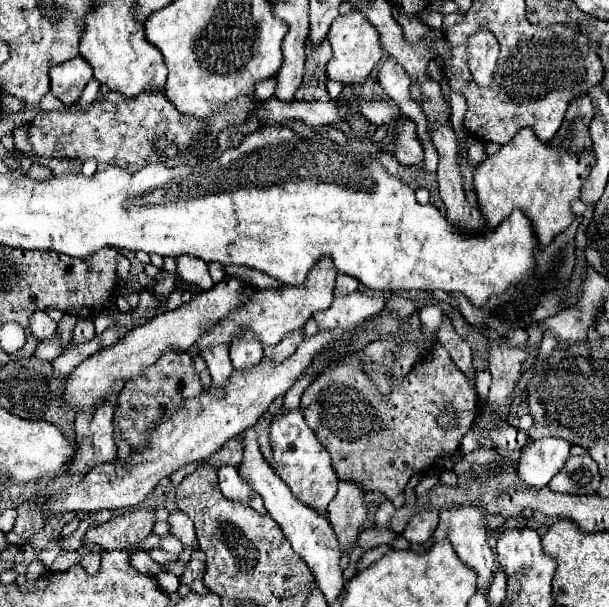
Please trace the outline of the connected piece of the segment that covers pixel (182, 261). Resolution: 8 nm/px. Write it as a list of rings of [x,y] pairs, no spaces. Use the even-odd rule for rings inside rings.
[[[175,257],[177,263],[177,275],[197,289],[211,289],[213,281],[209,277],[209,271],[205,261],[197,261],[197,257]]]

